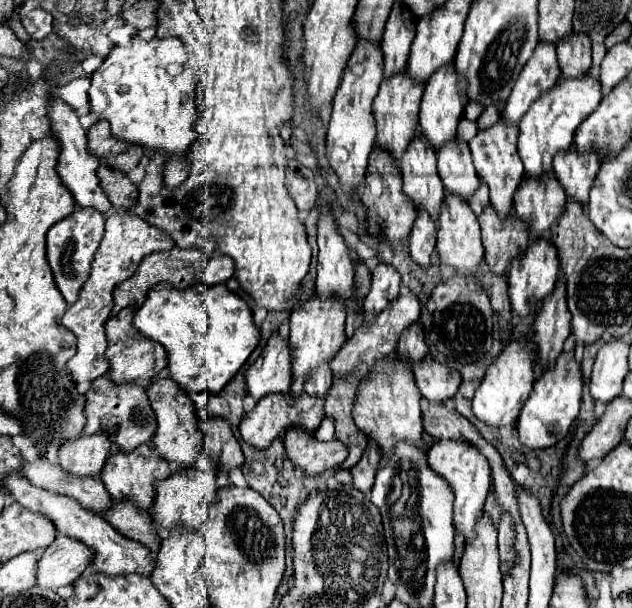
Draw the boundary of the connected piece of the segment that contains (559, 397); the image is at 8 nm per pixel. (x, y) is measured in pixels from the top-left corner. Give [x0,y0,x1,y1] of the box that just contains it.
[518,350,584,448]

